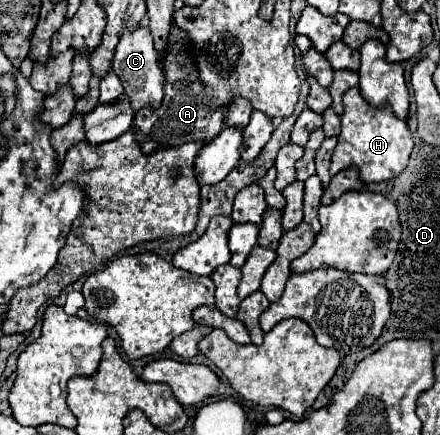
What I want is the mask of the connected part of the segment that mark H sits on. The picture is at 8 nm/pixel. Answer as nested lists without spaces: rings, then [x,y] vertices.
[[[357,87],[349,89],[343,95],[343,115],[341,115],[341,133],[337,137],[337,147],[331,157],[329,173],[335,175],[345,167],[355,165],[359,169],[359,179],[363,183],[387,181],[399,175],[409,161],[413,151],[413,137],[405,121],[397,119],[389,107],[371,107],[359,93]]]

